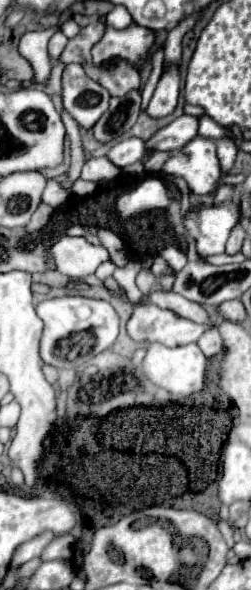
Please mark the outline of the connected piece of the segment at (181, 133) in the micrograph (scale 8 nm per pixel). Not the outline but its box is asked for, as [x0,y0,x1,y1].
[145,115,197,151]

